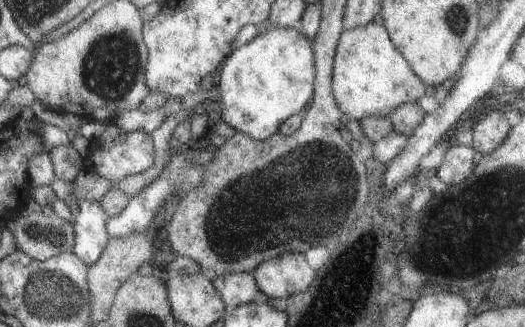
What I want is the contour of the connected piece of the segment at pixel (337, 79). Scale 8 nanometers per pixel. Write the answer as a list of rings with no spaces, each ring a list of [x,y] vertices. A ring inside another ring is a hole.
[[[368,22],[340,32],[331,69],[331,94],[348,120],[387,116],[399,105],[415,102],[428,87],[392,45],[383,25]]]

